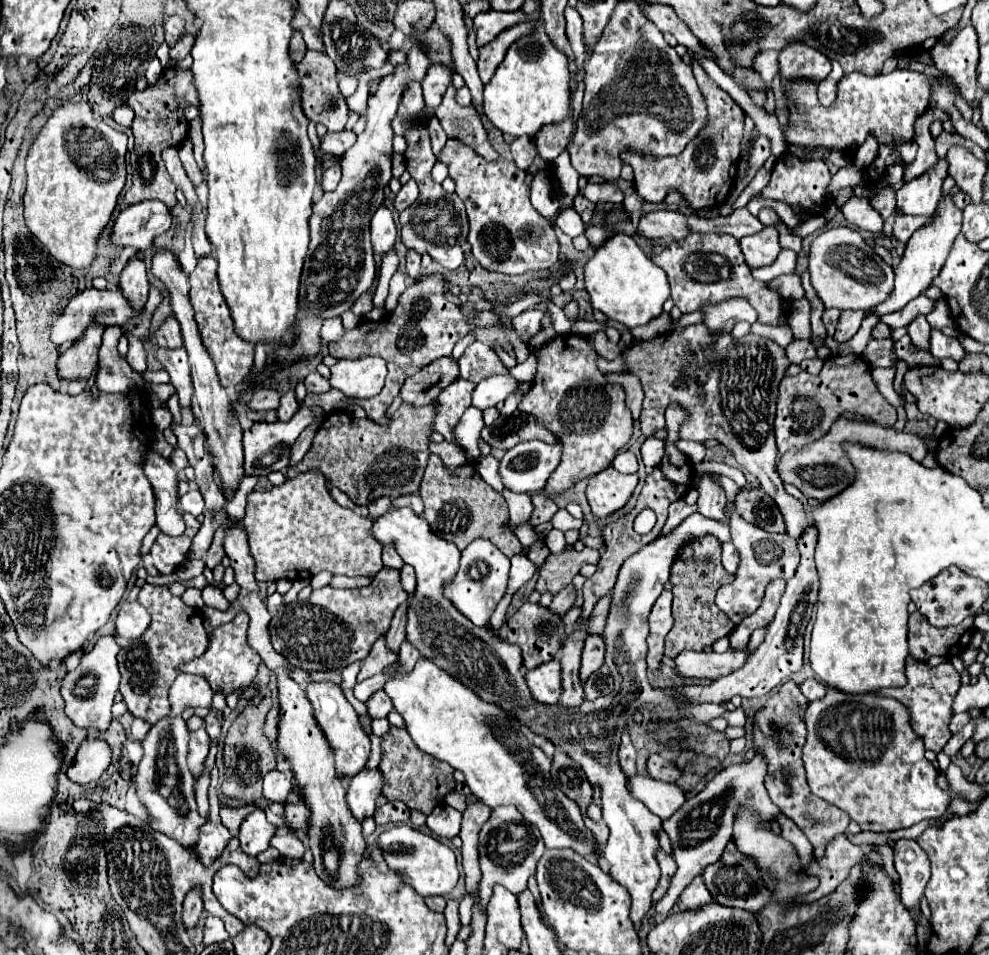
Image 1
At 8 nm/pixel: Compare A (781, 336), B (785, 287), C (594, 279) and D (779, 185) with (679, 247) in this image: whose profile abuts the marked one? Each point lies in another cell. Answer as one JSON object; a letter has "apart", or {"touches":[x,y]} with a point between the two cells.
{"A":{"touches":[767,324]},"B":{"touches":[774,291]},"C":{"touches":[664,272]},"D":"apart"}

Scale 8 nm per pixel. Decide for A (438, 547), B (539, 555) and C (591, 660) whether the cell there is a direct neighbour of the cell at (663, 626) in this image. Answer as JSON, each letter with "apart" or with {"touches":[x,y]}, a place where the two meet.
{"A":{"touches":[649,628]},"B":"apart","C":"apart"}

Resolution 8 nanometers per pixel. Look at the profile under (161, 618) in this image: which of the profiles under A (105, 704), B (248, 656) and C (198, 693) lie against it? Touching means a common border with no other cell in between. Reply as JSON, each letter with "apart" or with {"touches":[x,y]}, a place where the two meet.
{"A":{"touches":[118,668]},"B":{"touches":[195,657]},"C":{"touches":[168,692]}}

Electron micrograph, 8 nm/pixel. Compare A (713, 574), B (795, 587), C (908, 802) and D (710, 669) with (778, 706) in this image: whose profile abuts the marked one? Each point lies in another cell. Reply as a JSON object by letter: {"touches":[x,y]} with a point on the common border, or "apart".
{"A":"apart","B":{"touches":[776,688]},"C":{"touches":[805,771]},"D":"apart"}

